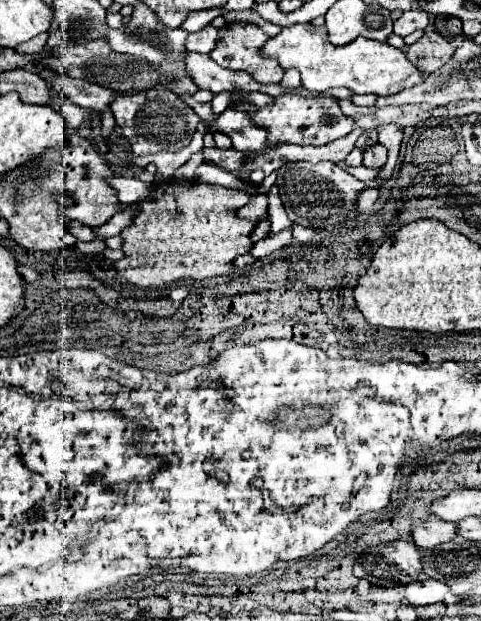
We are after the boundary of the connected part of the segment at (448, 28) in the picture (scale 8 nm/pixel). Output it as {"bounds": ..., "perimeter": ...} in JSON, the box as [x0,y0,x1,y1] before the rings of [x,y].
{"bounds":[434,17,462,39],"perimeter":[[[436,17],[434,27],[446,39],[462,35],[462,21],[458,17]]]}

